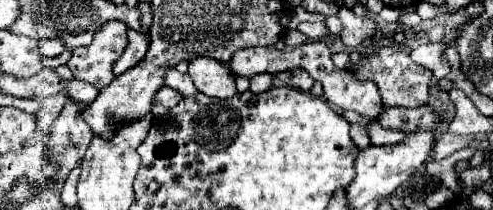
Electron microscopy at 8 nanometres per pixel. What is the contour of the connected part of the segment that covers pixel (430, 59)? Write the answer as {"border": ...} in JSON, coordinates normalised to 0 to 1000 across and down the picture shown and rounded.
{"border":[[[866,205],[866,214],[842,224],[838,252],[834,252],[834,271],[842,281],[842,300],[862,310],[866,329],[878,338],[878,386],[882,395],[890,395],[915,338],[915,310],[899,281],[903,233],[907,233],[903,205]]]}

